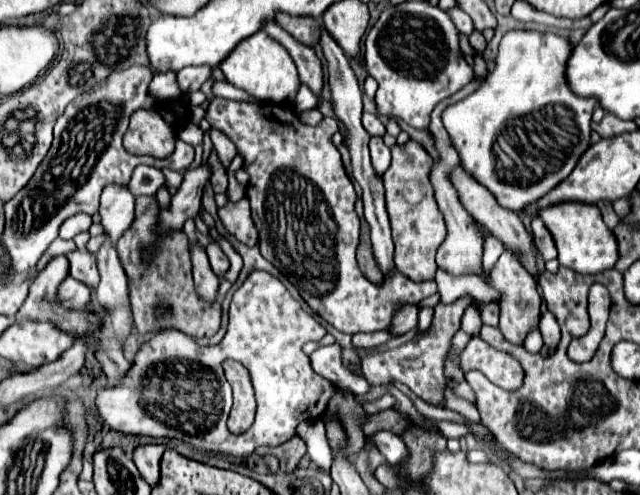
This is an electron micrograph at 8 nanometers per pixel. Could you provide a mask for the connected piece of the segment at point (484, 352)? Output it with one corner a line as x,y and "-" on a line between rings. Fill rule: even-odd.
474,337
460,353
460,369
464,373
478,369
486,373
486,377
494,385
506,391
520,389
524,381
524,369
516,359
508,357
508,353
500,353
492,349
488,343
484,343
478,337

